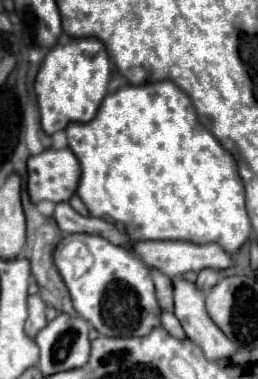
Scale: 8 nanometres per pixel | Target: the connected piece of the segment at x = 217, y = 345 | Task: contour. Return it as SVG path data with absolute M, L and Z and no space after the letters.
M173 278L173 288L175 316L181 320L187 338L193 340L209 360L231 358L237 352L237 346L207 316L203 292L183 278Z

